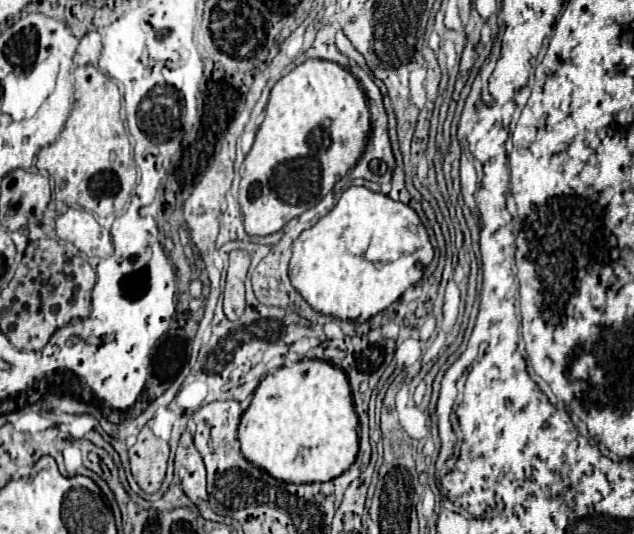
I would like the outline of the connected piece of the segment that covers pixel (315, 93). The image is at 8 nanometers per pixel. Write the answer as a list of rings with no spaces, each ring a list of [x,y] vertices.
[[[306,60],[290,74],[280,78],[266,106],[264,122],[256,132],[252,150],[246,154],[240,180],[240,208],[248,236],[266,236],[282,230],[292,218],[316,206],[338,182],[354,168],[370,136],[370,110],[358,80],[344,68],[328,60]]]

